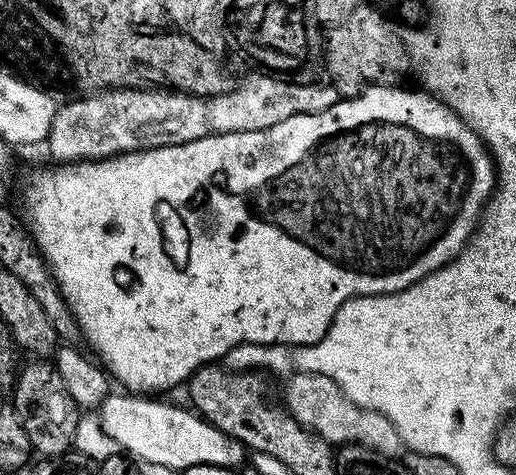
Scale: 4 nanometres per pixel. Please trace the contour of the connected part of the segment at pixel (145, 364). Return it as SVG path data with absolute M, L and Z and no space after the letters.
M384 83L374 84L373 89L353 97L350 101L338 99L334 105L327 107L327 111L318 113L304 113L303 115L291 115L291 119L283 119L283 123L275 123L275 127L267 127L259 131L239 131L238 133L219 133L206 135L195 139L191 143L182 145L168 145L167 147L155 147L154 149L140 149L130 153L120 153L117 157L104 157L101 161L78 161L76 163L53 163L50 169L37 169L29 177L29 186L25 189L25 213L23 221L27 226L33 242L41 253L41 258L49 265L49 270L57 282L58 291L62 299L66 301L67 307L73 313L77 326L80 329L80 336L89 340L89 345L101 356L100 364L107 370L108 376L114 382L126 385L128 392L133 395L161 395L164 389L173 389L176 385L184 386L195 370L203 365L211 365L220 362L237 345L247 343L259 343L260 345L283 345L296 347L299 345L313 345L331 327L339 307L347 303L353 297L370 297L380 293L398 293L407 287L411 287L419 279L431 275L437 269L442 269L448 261L454 261L463 251L463 247L473 237L477 224L485 212L485 205L493 195L497 183L497 171L493 164L493 158L482 143L481 137L454 109L449 108L440 96L429 93L412 93L409 87L394 87Z

